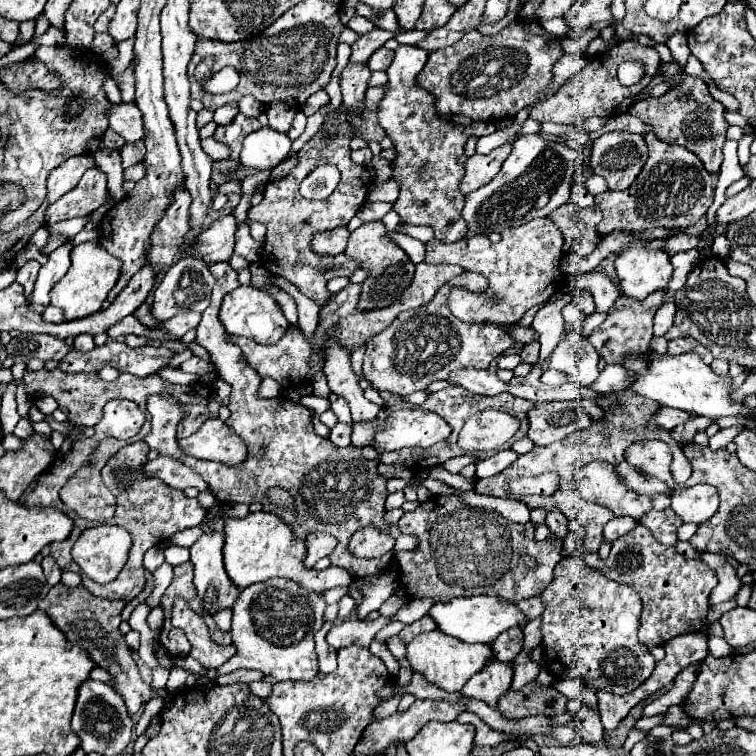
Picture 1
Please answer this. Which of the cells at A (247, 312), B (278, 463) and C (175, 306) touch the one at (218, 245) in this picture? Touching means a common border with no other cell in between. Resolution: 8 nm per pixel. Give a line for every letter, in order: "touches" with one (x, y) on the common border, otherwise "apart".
A: apart
B: touches (218, 261)
C: touches (199, 257)

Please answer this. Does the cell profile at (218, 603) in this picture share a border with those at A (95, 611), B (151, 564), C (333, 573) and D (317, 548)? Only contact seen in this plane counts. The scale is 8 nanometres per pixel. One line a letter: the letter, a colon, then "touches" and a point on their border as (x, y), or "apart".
A: apart
B: apart
C: touches (223, 562)
D: apart

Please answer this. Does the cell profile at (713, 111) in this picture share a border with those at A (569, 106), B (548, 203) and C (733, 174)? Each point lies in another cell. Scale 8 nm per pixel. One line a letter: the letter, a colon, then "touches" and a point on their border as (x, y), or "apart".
A: touches (635, 101)
B: apart
C: touches (722, 156)

